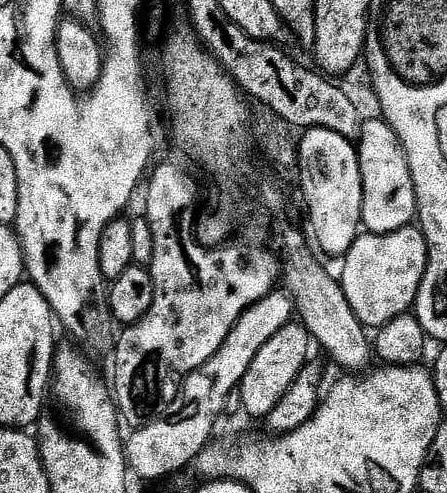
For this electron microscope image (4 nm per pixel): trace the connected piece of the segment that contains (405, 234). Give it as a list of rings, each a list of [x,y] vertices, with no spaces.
[[[409,226],[390,234],[364,232],[343,257],[344,269],[338,272],[346,302],[365,329],[379,330],[386,322],[413,311],[416,295],[428,265],[428,243],[419,227]]]

